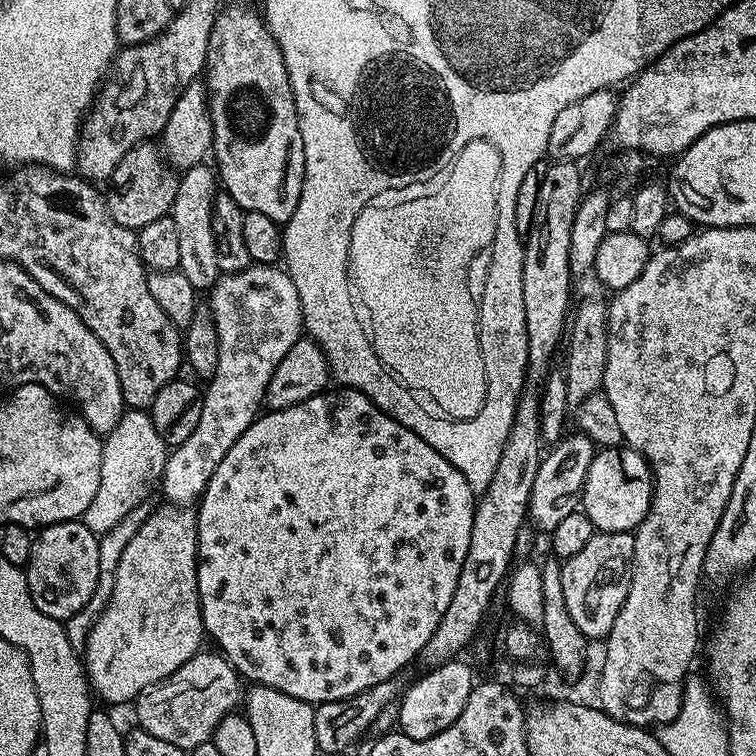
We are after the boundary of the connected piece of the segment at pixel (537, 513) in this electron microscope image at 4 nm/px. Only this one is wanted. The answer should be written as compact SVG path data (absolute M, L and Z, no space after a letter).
M583 434L575 435L565 435L560 443L551 445L549 452L552 453L549 456L547 453L541 459L538 474L534 474L534 486L528 499L527 519L537 529L540 527L544 534L550 534L554 526L558 526L558 522L566 518L566 514L577 511L580 503L580 491L584 489L586 470L594 455L594 445L590 437Z

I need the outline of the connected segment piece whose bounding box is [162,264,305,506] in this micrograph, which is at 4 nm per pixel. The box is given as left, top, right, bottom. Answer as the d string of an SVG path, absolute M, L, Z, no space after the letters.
M257 264L243 268L241 272L221 275L212 285L210 295L210 315L218 330L218 366L207 381L208 389L203 389L202 414L198 418L198 426L194 426L194 434L167 453L162 486L164 484L164 496L168 499L165 501L172 506L188 506L203 496L214 470L218 470L218 462L226 458L226 450L230 450L230 446L234 446L240 435L256 421L264 395L268 393L270 378L274 370L278 370L278 362L286 358L290 346L294 346L305 331L298 290L283 267Z

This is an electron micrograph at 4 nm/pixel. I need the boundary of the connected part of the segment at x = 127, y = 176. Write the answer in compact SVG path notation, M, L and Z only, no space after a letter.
M145 142L129 150L108 179L108 216L120 226L135 232L167 215L171 211L174 194L177 193L177 175L167 166L159 149L153 146L153 143Z

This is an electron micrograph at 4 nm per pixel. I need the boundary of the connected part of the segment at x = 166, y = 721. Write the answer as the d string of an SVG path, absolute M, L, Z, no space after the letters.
M207 650L197 652L194 658L190 658L190 662L174 670L174 674L170 674L165 680L160 680L156 684L146 686L146 690L139 692L134 701L135 723L150 734L154 734L154 738L162 738L162 742L170 742L170 746L191 750L209 743L219 722L229 713L235 713L242 700L242 688L240 692L242 680L236 669L224 659L223 655L212 652Z

